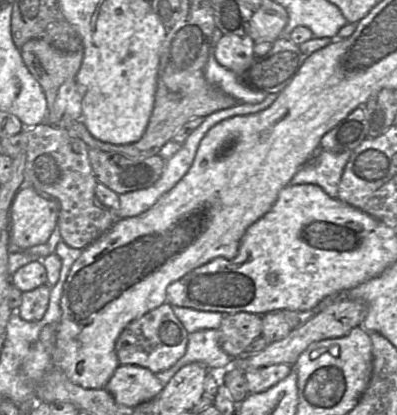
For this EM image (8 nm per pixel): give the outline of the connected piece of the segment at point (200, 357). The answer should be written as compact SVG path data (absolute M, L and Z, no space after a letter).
M203 329L188 334L185 354L169 369L156 374L165 386L170 379L185 365L198 362L209 371L224 371L232 366L232 358L219 345L219 329Z

